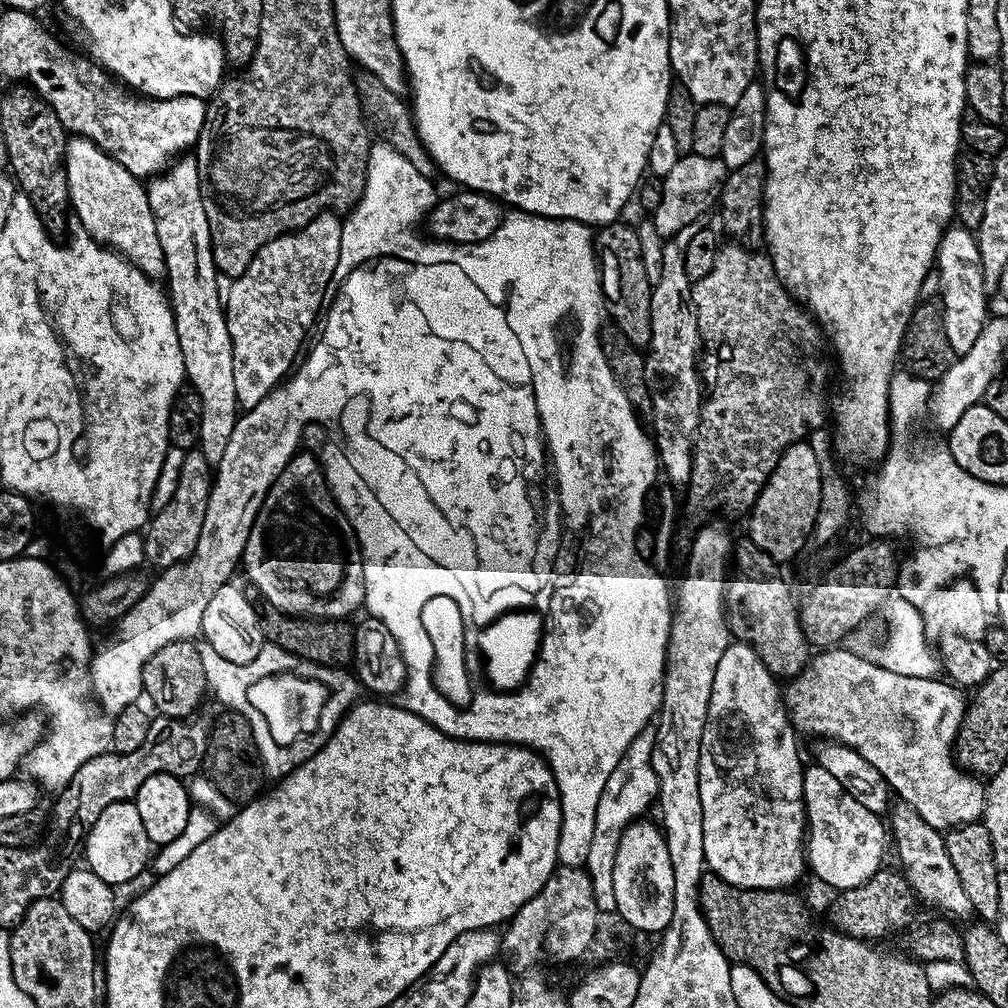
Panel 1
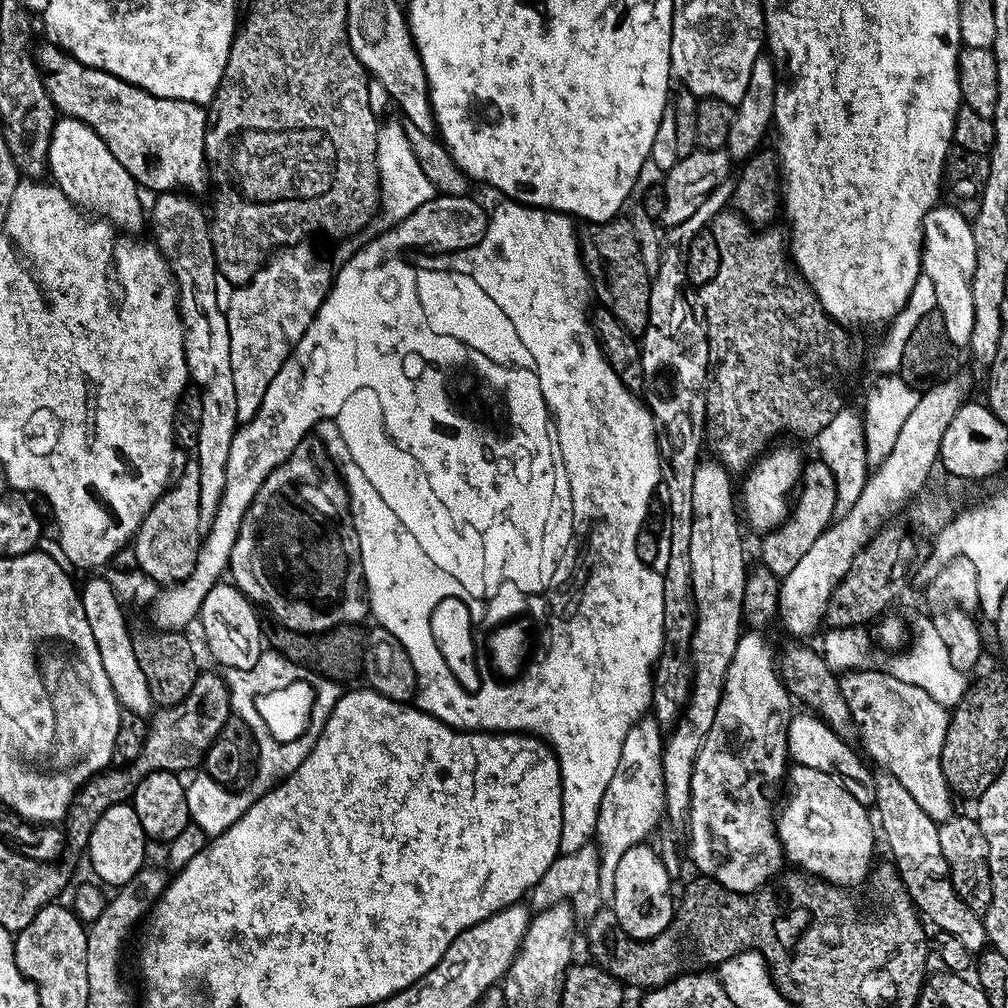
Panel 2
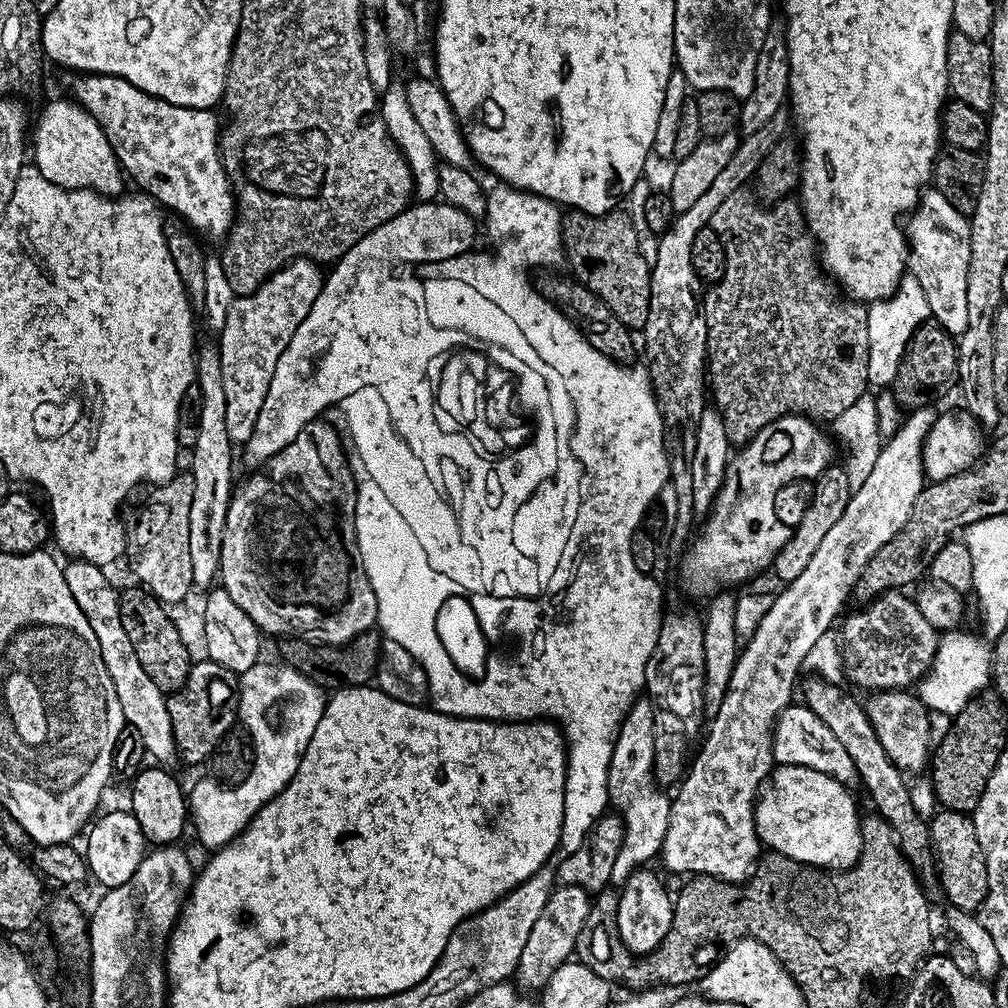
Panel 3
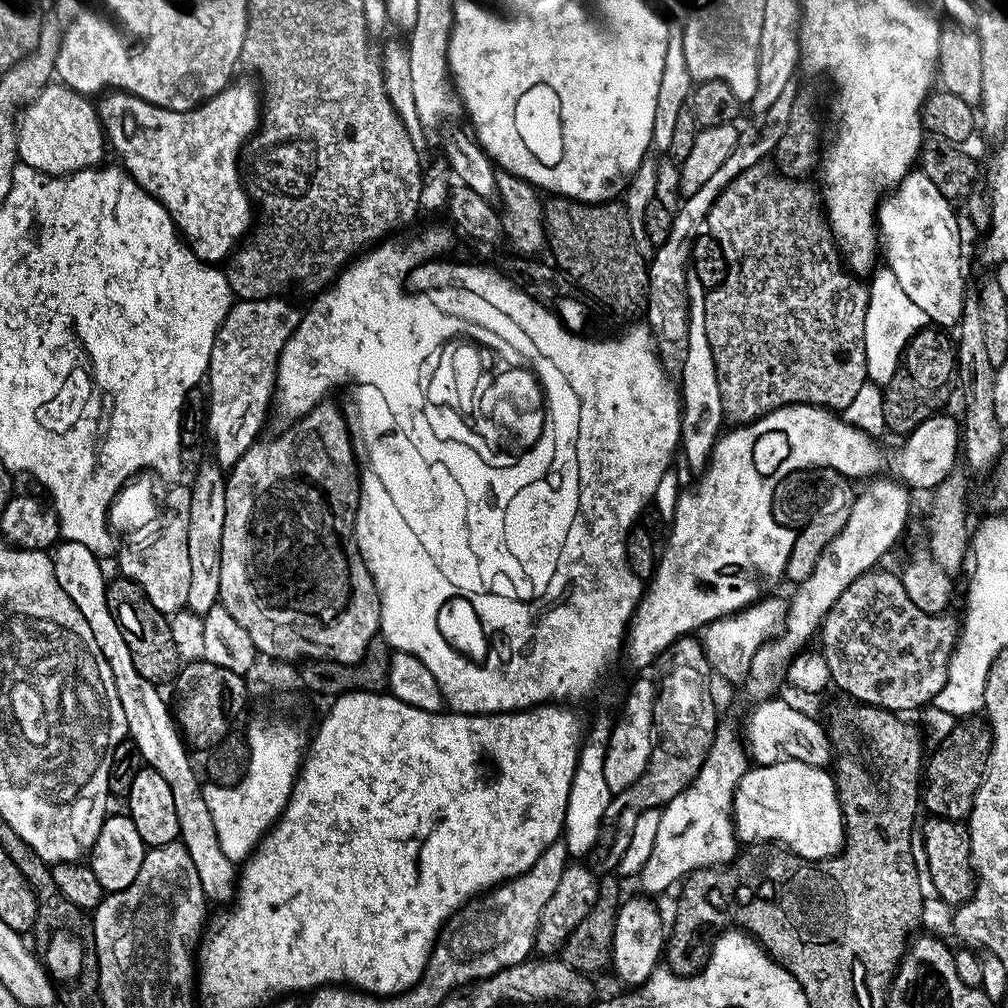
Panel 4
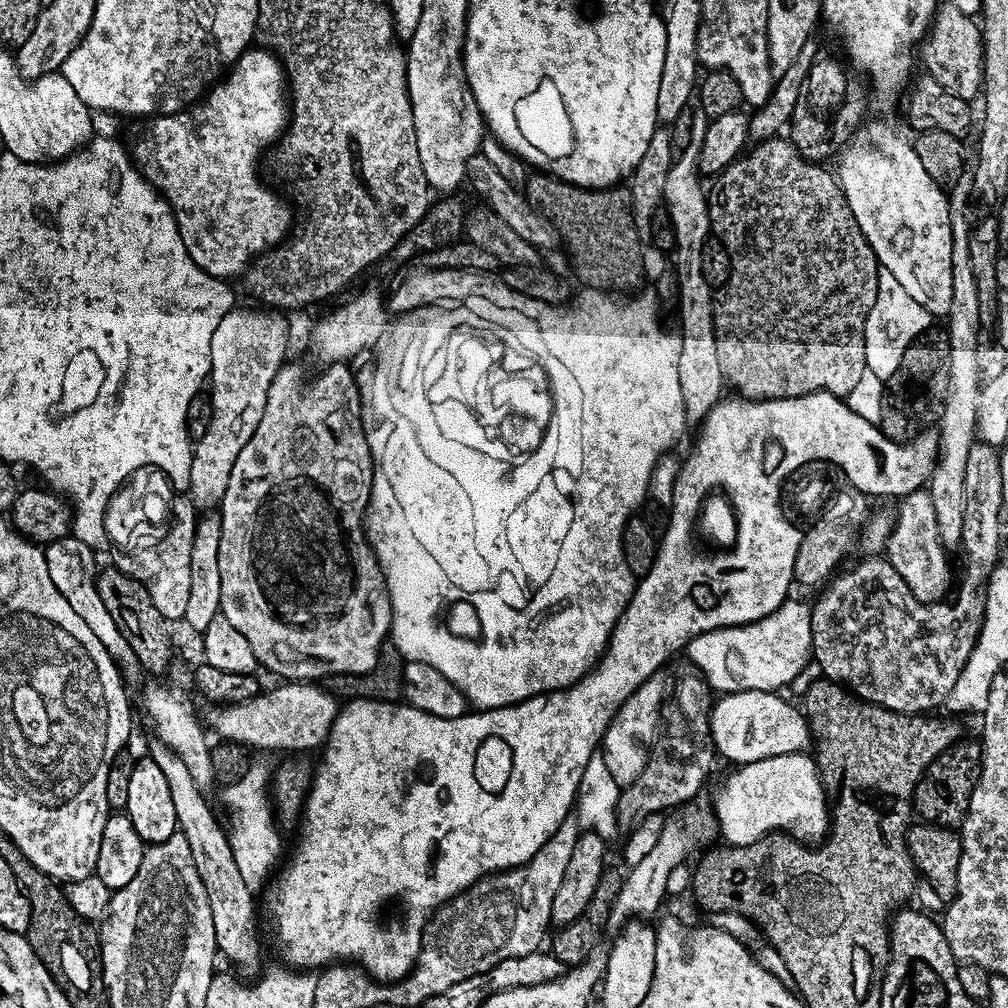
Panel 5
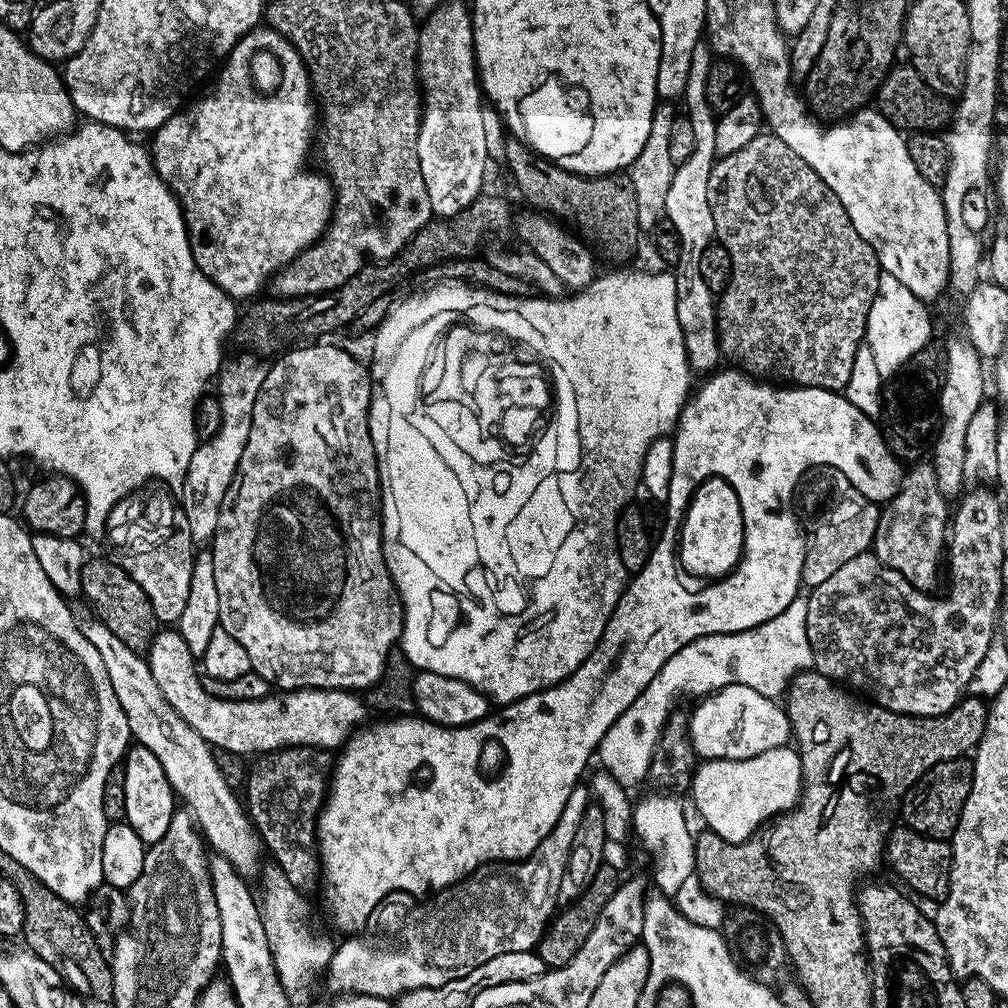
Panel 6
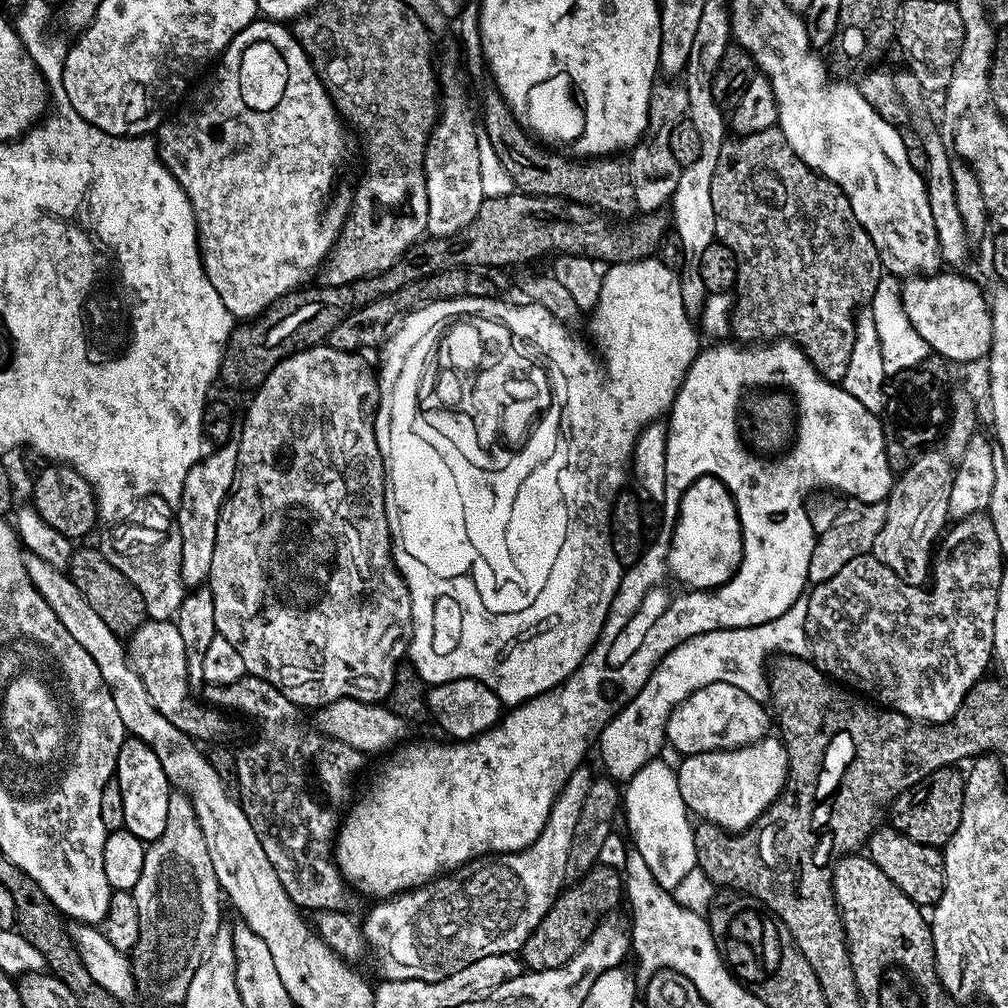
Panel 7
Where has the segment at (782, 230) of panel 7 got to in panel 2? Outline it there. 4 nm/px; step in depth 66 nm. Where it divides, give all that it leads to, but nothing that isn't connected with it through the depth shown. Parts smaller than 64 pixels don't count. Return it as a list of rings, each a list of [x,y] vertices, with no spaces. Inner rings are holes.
[[[725,210],[725,211],[722,211],[722,212],[720,212],[720,213],[718,213],[718,214],[717,214],[717,216],[716,216],[716,217],[715,217],[715,218],[713,218],[713,220],[712,220],[712,222],[711,222],[711,225],[710,225],[710,227],[711,227],[711,229],[712,229],[712,233],[713,233],[713,234],[714,234],[714,242],[718,242],[718,258],[719,258],[719,259],[720,259],[720,265],[719,265],[719,266],[718,266],[718,274],[714,274],[714,278],[713,278],[713,280],[712,280],[712,281],[711,281],[711,282],[710,282],[710,283],[709,283],[709,284],[707,284],[707,285],[705,285],[705,286],[704,286],[704,287],[701,287],[701,288],[700,288],[700,289],[699,289],[699,292],[698,292],[698,300],[699,300],[699,303],[700,303],[700,304],[701,304],[701,305],[702,305],[702,315],[703,315],[703,317],[704,317],[704,326],[705,326],[705,328],[707,328],[707,330],[708,330],[708,363],[709,363],[709,365],[711,365],[711,368],[710,368],[710,387],[709,387],[709,389],[708,389],[708,422],[707,422],[707,425],[706,425],[706,440],[707,440],[707,443],[708,443],[708,444],[709,444],[709,445],[711,445],[711,444],[713,444],[713,446],[714,446],[714,447],[716,447],[716,452],[714,452],[714,456],[715,456],[715,459],[717,459],[717,460],[719,460],[719,461],[720,461],[720,463],[721,463],[721,464],[723,464],[723,465],[724,465],[724,467],[725,467],[725,468],[727,468],[727,469],[728,469],[728,471],[729,471],[729,473],[732,473],[732,474],[737,474],[737,473],[736,473],[736,472],[740,472],[740,471],[741,471],[741,472],[740,472],[740,473],[743,473],[743,472],[744,472],[744,471],[745,471],[745,470],[747,470],[747,469],[749,469],[749,468],[751,468],[751,467],[752,467],[752,465],[753,465],[753,463],[754,463],[754,462],[755,462],[755,461],[757,461],[757,460],[759,460],[759,459],[760,459],[760,457],[761,457],[761,455],[762,455],[762,453],[763,453],[763,452],[764,452],[764,451],[765,451],[765,449],[767,449],[767,448],[768,448],[768,447],[769,447],[769,445],[771,445],[771,444],[772,444],[772,443],[773,443],[773,441],[775,441],[775,440],[776,440],[776,439],[777,439],[777,438],[780,438],[780,437],[776,437],[776,438],[775,438],[775,436],[780,436],[780,435],[782,435],[782,434],[783,434],[783,432],[809,432],[809,437],[812,437],[812,438],[815,438],[815,437],[816,437],[816,436],[817,436],[817,435],[818,435],[818,434],[819,434],[819,432],[820,432],[820,431],[821,431],[821,430],[823,430],[823,427],[824,427],[824,426],[827,426],[827,425],[829,425],[829,423],[830,423],[830,422],[831,422],[831,421],[833,421],[833,419],[834,419],[834,416],[835,416],[835,415],[836,415],[836,414],[838,414],[838,412],[839,412],[839,411],[840,411],[840,409],[842,409],[842,408],[844,408],[844,407],[845,407],[845,404],[846,404],[846,401],[844,401],[844,396],[843,396],[843,392],[844,392],[844,379],[846,379],[846,378],[847,378],[847,376],[848,376],[848,375],[850,375],[850,374],[851,374],[851,372],[852,372],[852,340],[851,340],[851,338],[850,338],[850,337],[848,337],[848,332],[849,332],[849,329],[848,329],[848,328],[847,328],[847,327],[845,327],[845,325],[843,325],[843,324],[840,324],[840,323],[839,323],[839,322],[838,322],[838,321],[837,321],[837,320],[835,320],[835,319],[834,319],[834,318],[830,318],[830,314],[826,314],[826,310],[825,310],[825,309],[824,309],[824,307],[823,307],[823,306],[822,306],[822,302],[818,302],[818,298],[817,298],[817,297],[816,297],[816,295],[815,295],[815,294],[814,294],[814,290],[810,290],[810,286],[809,286],[809,285],[808,285],[808,283],[806,283],[806,281],[804,281],[804,279],[803,279],[803,278],[801,278],[801,277],[800,277],[800,274],[799,274],[799,272],[797,272],[797,271],[796,271],[796,269],[795,269],[795,267],[792,267],[792,266],[789,266],[789,264],[790,264],[790,248],[789,248],[789,245],[788,245],[788,244],[787,244],[787,243],[786,243],[786,236],[785,236],[785,233],[784,233],[784,236],[783,236],[783,234],[782,234],[782,233],[780,233],[780,232],[775,232],[775,230],[774,230],[774,229],[775,229],[775,227],[772,227],[772,226],[768,226],[768,227],[765,227],[765,228],[764,228],[764,229],[763,229],[763,230],[757,230],[757,229],[756,229],[756,228],[755,228],[755,227],[753,227],[753,225],[751,225],[751,224],[749,224],[749,223],[748,223],[748,221],[747,221],[747,220],[745,220],[745,219],[744,219],[744,217],[743,217],[743,216],[741,216],[741,215],[740,215],[740,213],[739,213],[739,212],[737,212],[737,211],[735,211],[735,210]]]

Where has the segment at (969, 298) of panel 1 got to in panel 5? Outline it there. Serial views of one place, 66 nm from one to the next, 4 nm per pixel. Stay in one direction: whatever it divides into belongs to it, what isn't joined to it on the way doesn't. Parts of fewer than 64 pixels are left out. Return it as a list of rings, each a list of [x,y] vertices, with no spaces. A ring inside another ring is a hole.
[[[884,124],[867,125],[868,140],[861,144],[852,142],[839,153],[840,165],[834,175],[844,193],[844,200],[860,227],[866,242],[874,250],[881,269],[889,271],[906,296],[924,307],[932,318],[947,317],[953,293],[952,273],[952,223],[948,209],[949,197],[945,189],[922,170],[915,147],[903,144]]]

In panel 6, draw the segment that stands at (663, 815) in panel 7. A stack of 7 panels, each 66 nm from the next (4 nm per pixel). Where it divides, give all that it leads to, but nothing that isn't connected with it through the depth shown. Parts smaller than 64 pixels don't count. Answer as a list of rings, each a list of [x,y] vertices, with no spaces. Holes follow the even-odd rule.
[[[599,775],[593,778],[592,784],[590,783],[590,792],[606,822],[609,840],[624,844],[633,824],[645,850],[652,855],[652,880],[656,883],[655,891],[669,898],[675,897],[677,890],[681,889],[682,882],[694,873],[696,866],[696,841],[694,832],[688,829],[683,806],[672,794],[648,796],[637,806],[636,813],[632,816],[632,804],[624,793],[627,792],[625,785],[614,782],[610,775]]]

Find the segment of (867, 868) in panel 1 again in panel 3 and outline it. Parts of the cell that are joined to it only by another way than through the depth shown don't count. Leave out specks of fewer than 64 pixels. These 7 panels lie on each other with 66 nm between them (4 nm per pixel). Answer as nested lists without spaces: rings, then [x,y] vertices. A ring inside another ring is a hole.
[[[806,766],[773,767],[757,795],[754,809],[761,845],[816,868],[852,868],[864,848],[864,836],[860,833],[861,813],[856,813],[856,800],[848,792],[851,791],[834,778]]]

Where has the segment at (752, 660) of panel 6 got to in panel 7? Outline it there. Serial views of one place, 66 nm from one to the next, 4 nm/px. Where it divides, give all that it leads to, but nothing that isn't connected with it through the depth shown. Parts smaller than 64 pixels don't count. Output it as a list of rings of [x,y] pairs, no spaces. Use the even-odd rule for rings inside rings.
[[[802,595],[796,599],[794,606],[790,606],[790,610],[786,610],[786,614],[770,622],[749,628],[719,628],[713,632],[703,632],[694,638],[684,640],[677,648],[667,652],[650,674],[646,686],[642,686],[642,690],[638,690],[635,698],[601,730],[598,752],[600,748],[600,760],[608,771],[605,773],[617,782],[627,782],[634,778],[634,774],[638,774],[638,770],[642,770],[642,766],[657,759],[661,755],[660,747],[665,747],[666,744],[670,714],[687,696],[694,694],[694,690],[702,686],[710,686],[714,682],[726,682],[730,686],[738,686],[738,690],[750,694],[750,698],[761,702],[767,701],[770,696],[770,676],[766,671],[766,665],[769,663],[768,655],[772,651],[786,656],[809,655],[808,635],[804,629],[807,609],[807,595]]]

